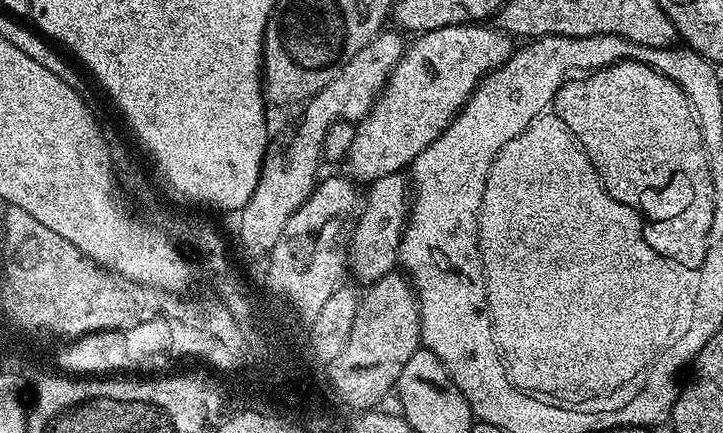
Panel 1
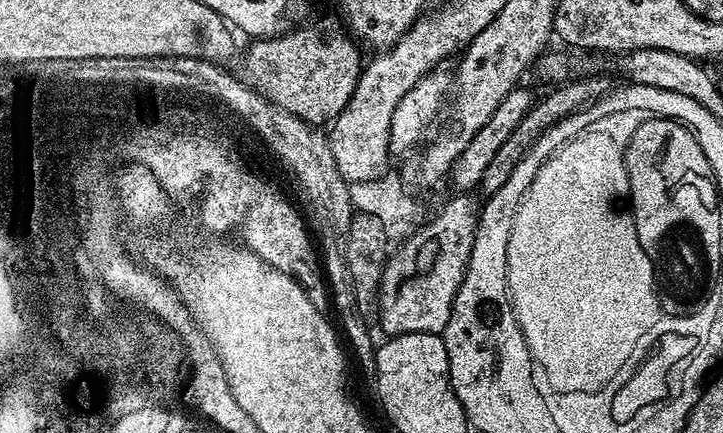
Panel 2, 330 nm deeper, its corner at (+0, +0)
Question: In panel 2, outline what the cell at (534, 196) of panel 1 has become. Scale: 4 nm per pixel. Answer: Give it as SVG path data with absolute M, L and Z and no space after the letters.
M589 130L575 142L565 145L551 156L547 163L538 170L530 190L521 194L516 200L516 208L512 208L512 216L508 216L508 244L504 244L504 260L512 264L512 296L516 296L516 312L520 312L520 324L524 324L524 332L528 332L528 344L532 344L532 352L544 360L544 368L556 376L556 384L560 388L596 388L596 384L604 384L620 364L624 364L624 356L632 352L632 344L640 340L640 332L652 324L653 300L652 281L648 280L648 257L650 254L638 241L636 223L633 220L631 209L625 205L628 194L628 168L624 164L624 148L616 145L614 137L600 130Z

